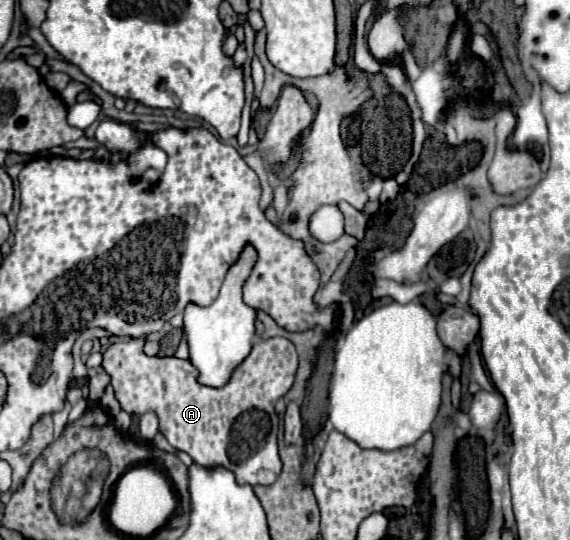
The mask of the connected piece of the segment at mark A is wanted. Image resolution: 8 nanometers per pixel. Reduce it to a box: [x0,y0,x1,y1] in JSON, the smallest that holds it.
[101,338,297,486]

